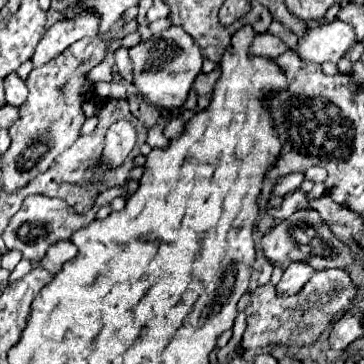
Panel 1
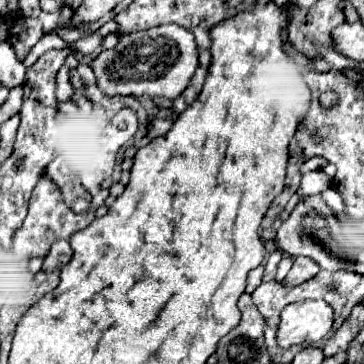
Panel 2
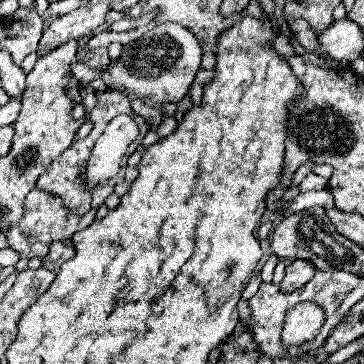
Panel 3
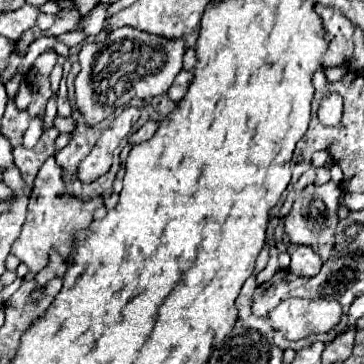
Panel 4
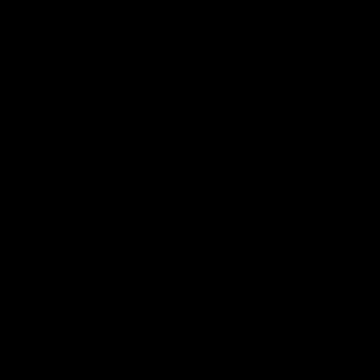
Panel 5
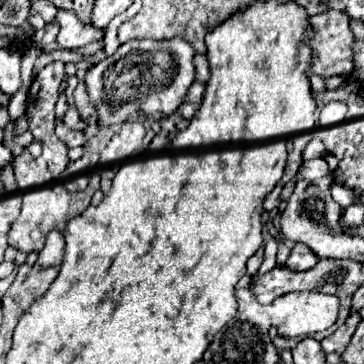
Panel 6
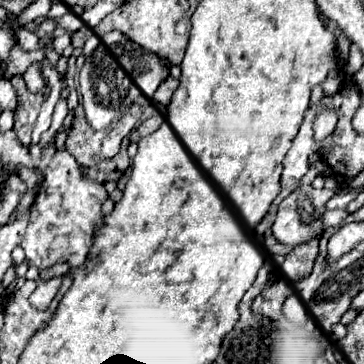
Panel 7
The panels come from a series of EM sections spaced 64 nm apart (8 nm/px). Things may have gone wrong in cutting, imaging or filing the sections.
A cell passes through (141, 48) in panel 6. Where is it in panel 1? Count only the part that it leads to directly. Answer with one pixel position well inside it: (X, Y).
(165, 67)

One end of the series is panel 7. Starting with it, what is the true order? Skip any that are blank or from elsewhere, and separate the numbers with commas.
7, 4, 6, 2, 3, 1

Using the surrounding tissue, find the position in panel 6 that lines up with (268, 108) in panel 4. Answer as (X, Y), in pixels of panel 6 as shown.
(272, 123)

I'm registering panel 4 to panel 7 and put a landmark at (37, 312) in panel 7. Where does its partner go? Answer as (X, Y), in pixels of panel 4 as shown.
(29, 318)

